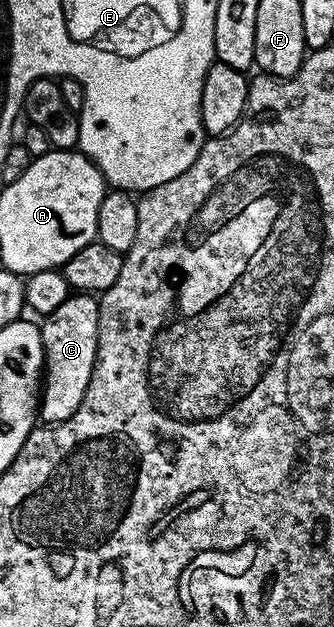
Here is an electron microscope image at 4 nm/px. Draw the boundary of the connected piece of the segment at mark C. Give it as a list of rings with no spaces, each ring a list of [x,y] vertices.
[[[72,293],[69,294],[66,301],[62,301],[62,305],[58,305],[58,309],[54,309],[54,313],[50,313],[39,324],[40,336],[42,337],[42,345],[44,346],[44,374],[42,376],[42,394],[38,400],[38,415],[45,424],[51,425],[54,423],[61,423],[66,421],[73,415],[77,409],[82,405],[86,389],[90,385],[90,377],[92,370],[96,364],[96,346],[98,345],[98,333],[100,332],[100,305],[99,302],[91,294],[88,293]]]

